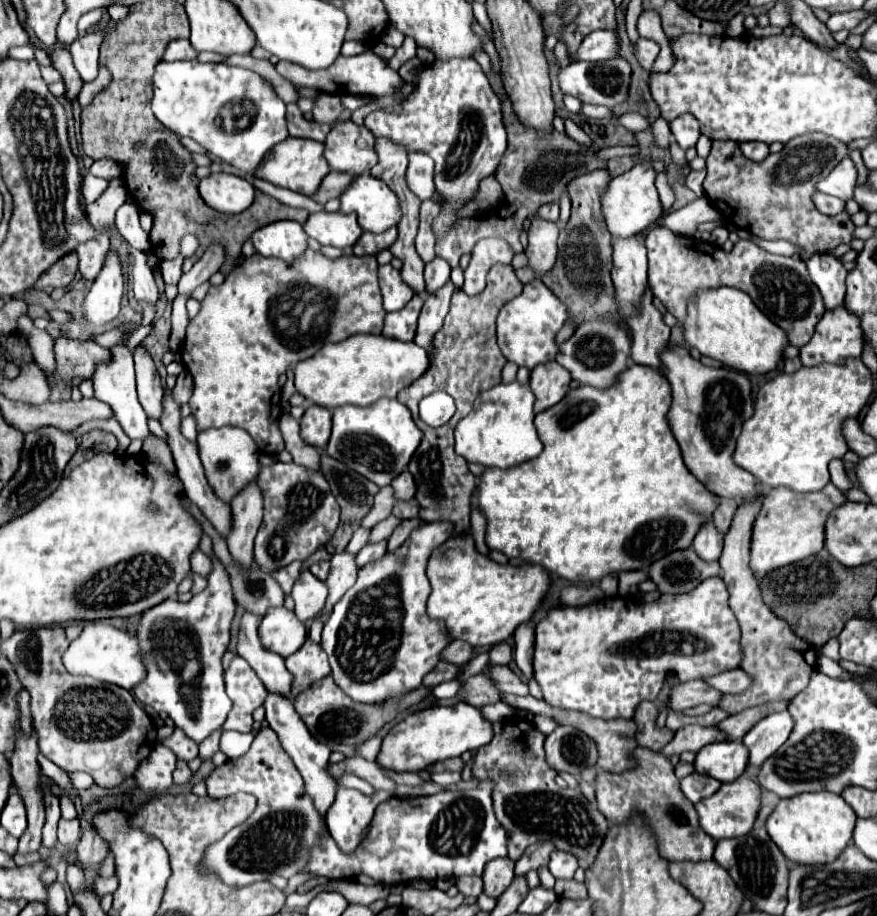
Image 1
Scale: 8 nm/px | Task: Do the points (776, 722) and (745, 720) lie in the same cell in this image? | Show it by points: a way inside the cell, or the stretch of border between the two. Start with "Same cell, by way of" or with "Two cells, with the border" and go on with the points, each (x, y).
Two cells, with the border (742, 741), (743, 737), (745, 737), (745, 735), (762, 718), (765, 718), (767, 715), (770, 715), (771, 713), (786, 710)

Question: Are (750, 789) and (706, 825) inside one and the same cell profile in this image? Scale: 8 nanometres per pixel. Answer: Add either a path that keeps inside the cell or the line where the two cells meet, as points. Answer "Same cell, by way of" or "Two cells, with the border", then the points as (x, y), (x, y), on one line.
Same cell, by way of (707, 824)

